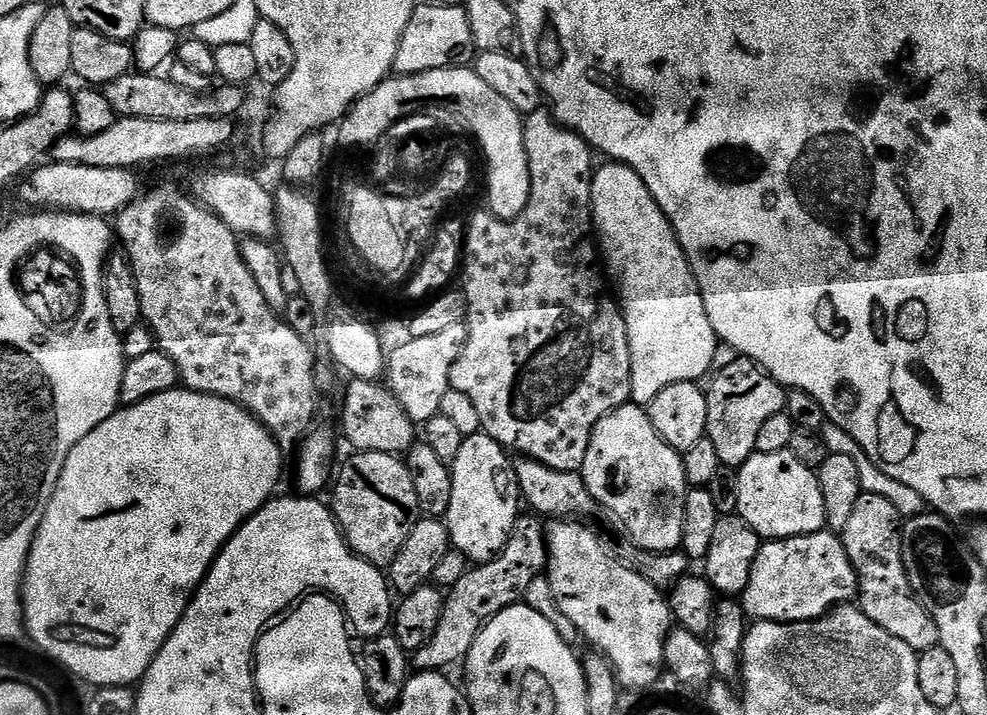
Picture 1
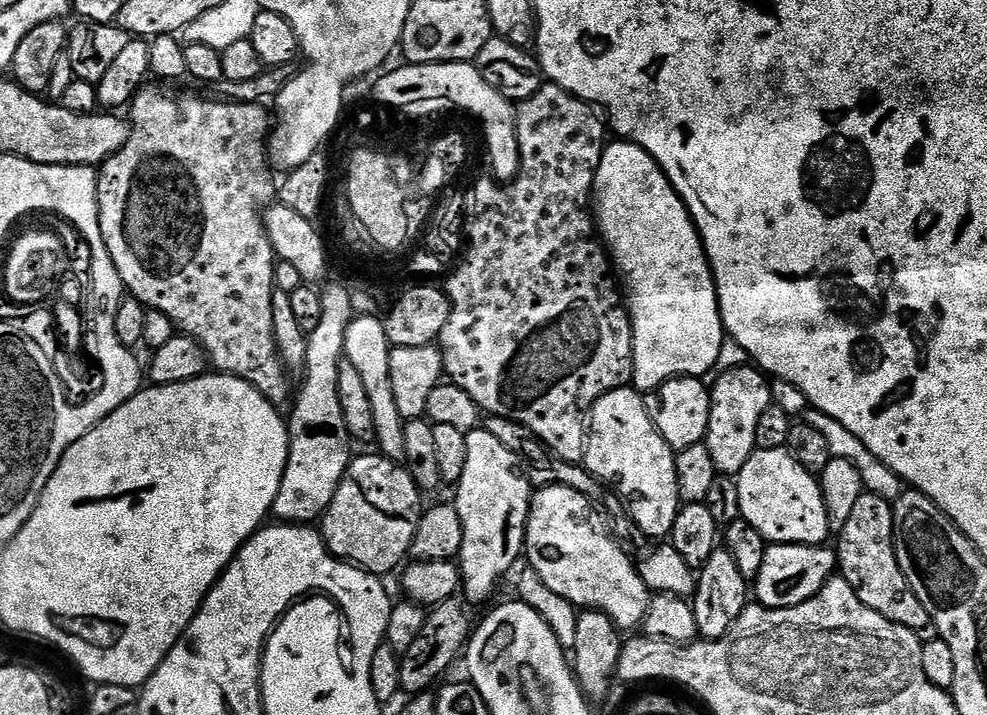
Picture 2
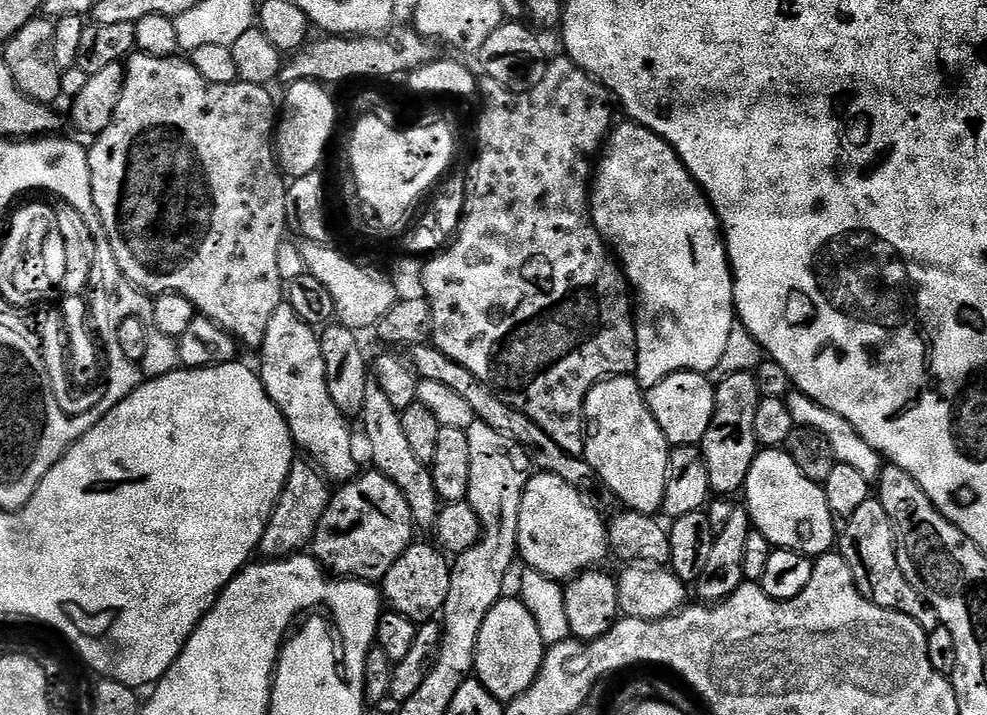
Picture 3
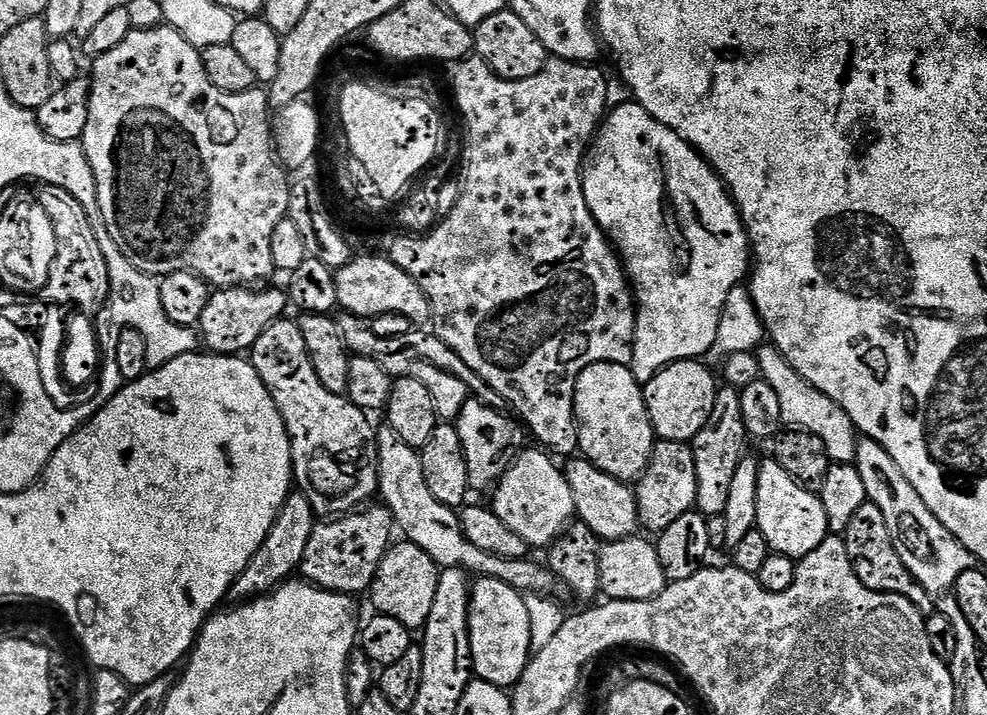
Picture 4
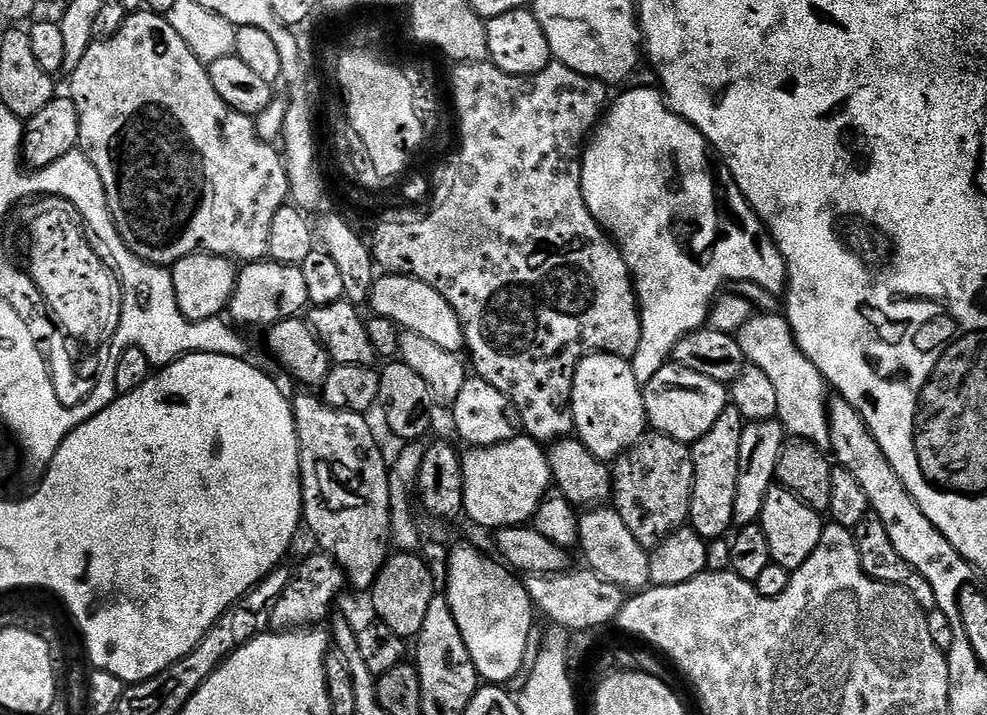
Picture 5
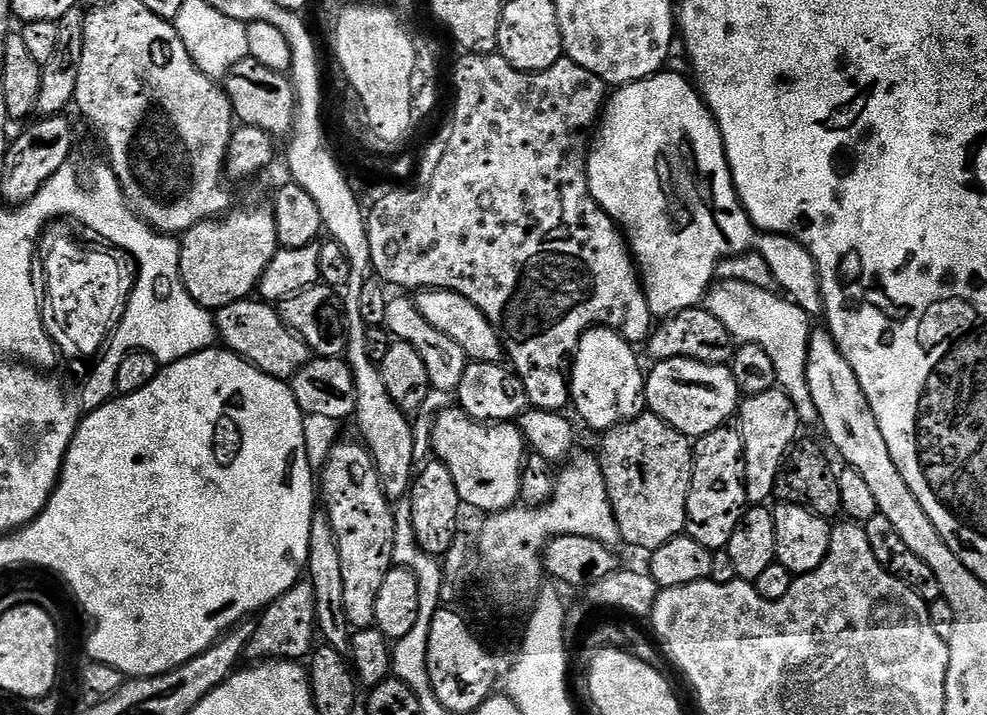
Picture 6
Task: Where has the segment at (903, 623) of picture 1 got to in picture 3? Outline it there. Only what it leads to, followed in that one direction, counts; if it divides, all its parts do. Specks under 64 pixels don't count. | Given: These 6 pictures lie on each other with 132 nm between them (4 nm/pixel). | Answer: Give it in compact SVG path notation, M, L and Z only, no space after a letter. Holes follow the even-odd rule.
M870 498L862 502L861 508L843 521L838 536L838 551L846 566L850 566L850 574L854 574L854 586L862 598L866 598L866 602L874 602L874 606L914 618L926 633L941 627L936 611L922 599L918 590L914 590L914 586L910 586L910 582L906 582L906 574L902 574L902 566L898 566L896 531L880 499Z

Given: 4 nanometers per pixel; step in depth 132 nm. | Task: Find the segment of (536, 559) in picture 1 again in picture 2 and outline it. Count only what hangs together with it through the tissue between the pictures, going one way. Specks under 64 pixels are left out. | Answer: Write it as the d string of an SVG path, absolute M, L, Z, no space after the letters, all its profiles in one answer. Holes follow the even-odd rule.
M453 598L442 602L437 608L431 609L426 618L426 626L418 634L418 639L406 650L400 658L402 670L401 689L408 694L419 694L429 691L435 680L443 681L452 663L461 659L462 653L467 649L469 639L474 631L474 619L470 613L469 605L463 599Z

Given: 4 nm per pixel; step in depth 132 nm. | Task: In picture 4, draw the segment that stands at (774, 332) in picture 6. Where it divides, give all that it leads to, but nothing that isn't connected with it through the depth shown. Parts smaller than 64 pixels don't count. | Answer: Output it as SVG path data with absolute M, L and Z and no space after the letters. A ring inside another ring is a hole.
M774 346L761 347L758 355L761 377L778 394L784 428L809 432L822 438L822 446L826 446L826 454L832 463L855 464L858 429L850 414L846 414L846 410L838 406L838 402L826 398L822 390L810 386L810 382L806 382L802 374L798 374L798 370L794 370L794 366L790 366L790 362Z

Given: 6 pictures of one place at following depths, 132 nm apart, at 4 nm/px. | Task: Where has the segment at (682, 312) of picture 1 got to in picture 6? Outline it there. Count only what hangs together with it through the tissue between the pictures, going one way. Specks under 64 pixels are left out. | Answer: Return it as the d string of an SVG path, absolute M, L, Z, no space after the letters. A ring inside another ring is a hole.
M661 70L654 76L648 76L645 80L633 80L631 84L617 87L616 92L607 97L602 109L602 115L598 121L598 127L594 132L594 139L591 141L588 150L588 185L592 191L592 197L598 202L598 206L614 221L616 227L620 229L630 251L633 261L638 269L640 283L644 289L644 297L650 306L653 317L663 318L672 316L675 312L681 312L687 308L695 308L705 299L706 293L714 283L717 275L716 263L724 260L727 256L740 256L743 252L748 252L752 247L756 247L758 255L764 259L766 267L772 271L772 276L785 288L787 299L792 300L809 317L816 318L823 313L824 300L820 297L820 279L816 273L816 263L814 258L805 250L792 236L778 236L775 234L758 234L758 229L748 217L748 211L740 203L740 195L736 192L736 187L732 181L732 171L728 165L728 159L724 153L724 139L720 133L720 128L716 125L716 120L712 116L712 111L704 102L704 97L700 95L695 83L687 75L679 76L676 72Z

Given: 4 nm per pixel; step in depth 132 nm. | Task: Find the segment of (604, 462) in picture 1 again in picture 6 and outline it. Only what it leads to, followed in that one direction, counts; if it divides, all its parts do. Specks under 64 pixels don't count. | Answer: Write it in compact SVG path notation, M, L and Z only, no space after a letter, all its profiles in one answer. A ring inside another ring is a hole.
M597 326L589 328L580 335L580 341L574 353L574 359L570 364L570 404L576 412L592 428L597 428L600 434L608 429L625 424L627 420L633 420L639 416L645 407L644 382L645 369L640 369L640 360L636 357L637 349L629 344L615 328Z

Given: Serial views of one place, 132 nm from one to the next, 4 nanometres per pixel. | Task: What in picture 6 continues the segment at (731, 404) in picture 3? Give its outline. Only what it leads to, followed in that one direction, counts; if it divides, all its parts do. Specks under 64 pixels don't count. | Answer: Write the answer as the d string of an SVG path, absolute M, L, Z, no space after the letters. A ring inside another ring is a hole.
M739 427L715 428L710 430L710 434L695 441L686 529L687 535L692 536L694 542L702 542L702 546L713 550L727 549L730 534L734 534L734 526L738 526L748 504L745 478L744 443Z

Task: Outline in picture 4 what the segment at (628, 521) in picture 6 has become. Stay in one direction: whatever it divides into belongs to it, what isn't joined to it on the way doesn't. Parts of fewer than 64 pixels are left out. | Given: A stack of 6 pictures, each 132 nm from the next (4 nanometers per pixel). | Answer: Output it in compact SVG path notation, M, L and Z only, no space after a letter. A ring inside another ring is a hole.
M660 440L652 452L648 468L635 481L634 491L640 526L645 533L664 532L678 518L682 518L682 514L693 511L696 508L696 471L691 447L678 440Z

